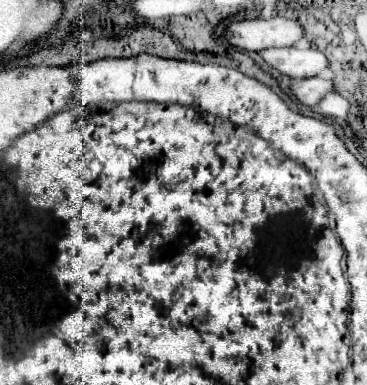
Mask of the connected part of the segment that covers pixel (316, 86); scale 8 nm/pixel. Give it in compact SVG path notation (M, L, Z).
M308 78L308 80L298 80L298 86L292 86L292 92L296 98L306 104L306 106L316 106L326 94L334 92L334 84L330 80L322 78Z

